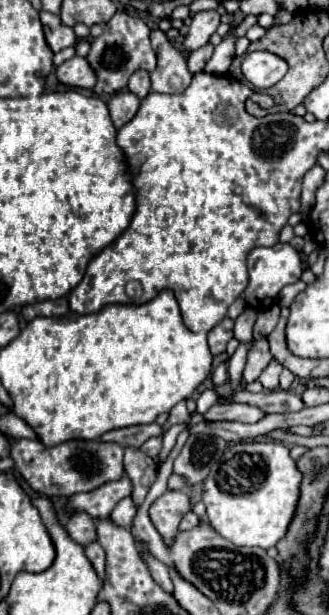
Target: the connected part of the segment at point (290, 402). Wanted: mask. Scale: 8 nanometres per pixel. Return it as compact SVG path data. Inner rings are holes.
M241 389L239 393L233 393L227 399L233 403L255 405L263 409L263 413L289 413L289 411L301 411L305 407L301 397L283 389L275 389L271 393L251 393L247 389Z

